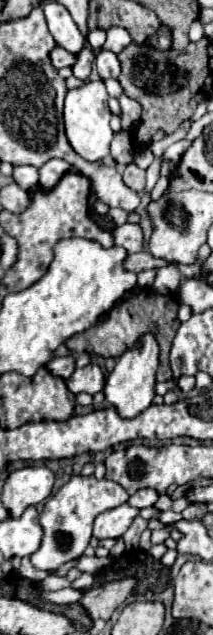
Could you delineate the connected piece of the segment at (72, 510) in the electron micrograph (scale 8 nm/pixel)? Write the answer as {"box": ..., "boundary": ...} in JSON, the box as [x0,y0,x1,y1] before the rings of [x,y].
{"box":[29,475,129,571],"boundary":[[[95,475],[71,477],[55,495],[47,499],[43,511],[39,513],[39,523],[43,527],[43,539],[41,539],[41,547],[29,555],[33,567],[41,571],[53,571],[59,565],[75,557],[81,557],[91,539],[93,519],[103,511],[123,505],[127,499],[129,495],[125,493],[125,489],[111,479],[95,479]]]}

